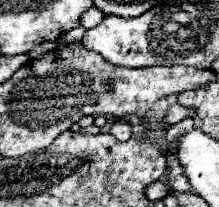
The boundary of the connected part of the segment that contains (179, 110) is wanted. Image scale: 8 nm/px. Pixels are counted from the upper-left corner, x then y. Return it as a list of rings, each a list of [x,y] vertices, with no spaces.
[[[171,104],[169,110],[167,110],[167,114],[165,114],[165,118],[163,118],[163,124],[169,124],[169,126],[177,124],[177,120],[183,120],[183,118],[187,118],[191,114],[193,114],[191,110],[187,110],[187,108],[179,106],[179,104]]]

